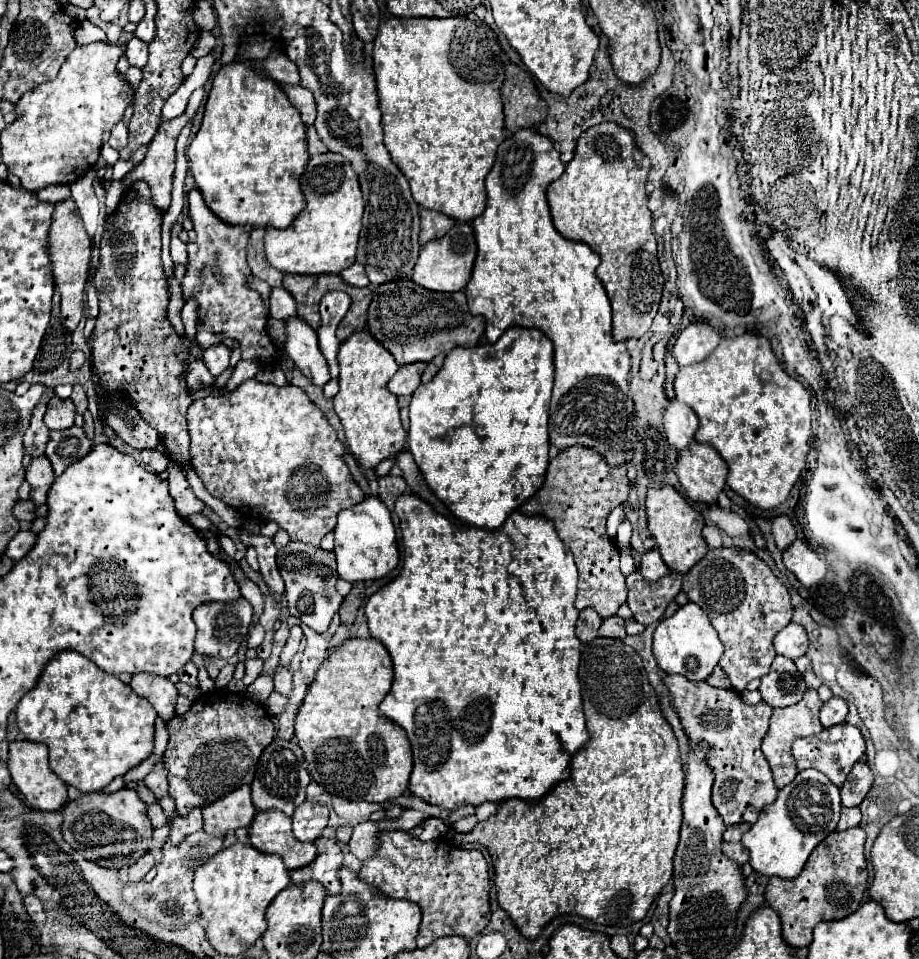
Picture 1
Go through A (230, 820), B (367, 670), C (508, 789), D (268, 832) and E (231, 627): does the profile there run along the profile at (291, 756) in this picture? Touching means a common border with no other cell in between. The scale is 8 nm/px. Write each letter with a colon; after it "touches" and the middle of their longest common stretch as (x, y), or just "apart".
A: touches (251, 799)
B: touches (304, 760)
C: apart
D: touches (277, 810)
E: apart

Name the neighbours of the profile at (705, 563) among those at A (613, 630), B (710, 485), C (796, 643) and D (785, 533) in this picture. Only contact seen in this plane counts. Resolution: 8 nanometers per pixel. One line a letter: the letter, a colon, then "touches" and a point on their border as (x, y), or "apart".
A: apart
B: apart
C: touches (775, 635)
D: apart

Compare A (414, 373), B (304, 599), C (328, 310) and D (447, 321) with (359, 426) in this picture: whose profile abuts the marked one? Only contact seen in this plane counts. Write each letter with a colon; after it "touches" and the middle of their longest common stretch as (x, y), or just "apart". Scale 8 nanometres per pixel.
A: touches (389, 380)
B: apart
C: touches (337, 360)
D: touches (382, 345)

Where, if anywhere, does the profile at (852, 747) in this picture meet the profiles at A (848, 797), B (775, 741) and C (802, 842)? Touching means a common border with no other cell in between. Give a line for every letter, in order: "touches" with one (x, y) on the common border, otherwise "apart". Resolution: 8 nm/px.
A: touches (848, 772)
B: touches (795, 740)
C: touches (823, 774)

